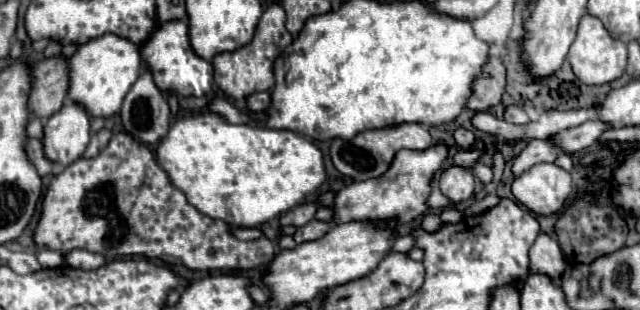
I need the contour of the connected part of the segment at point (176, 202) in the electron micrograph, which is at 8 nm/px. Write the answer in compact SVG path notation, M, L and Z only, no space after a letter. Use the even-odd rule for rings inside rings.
M127 132L115 134L109 146L101 150L99 156L91 160L79 158L51 180L43 200L43 214L35 230L35 244L63 254L75 248L105 254L105 258L141 254L145 258L169 260L169 264L181 264L191 270L235 270L235 272L269 264L277 252L275 244L269 238L261 236L249 242L237 240L231 234L227 222L201 214L195 206L187 202L185 194L171 184L165 170L159 168L159 164L155 166L155 158L149 152L149 148L143 142L131 138Z

